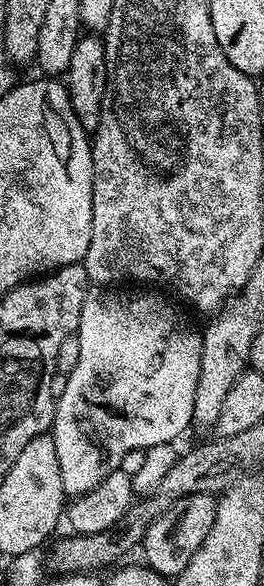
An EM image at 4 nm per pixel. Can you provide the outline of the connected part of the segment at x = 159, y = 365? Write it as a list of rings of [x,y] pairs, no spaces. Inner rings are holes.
[[[102,286],[97,290],[91,291],[89,295],[86,297],[86,301],[84,302],[84,310],[80,310],[80,322],[78,323],[77,330],[77,338],[80,342],[80,362],[76,362],[76,370],[72,370],[65,377],[66,385],[61,385],[60,395],[56,400],[56,407],[54,409],[54,426],[52,429],[52,435],[54,437],[54,441],[56,442],[56,458],[60,458],[60,482],[64,486],[64,490],[66,491],[67,497],[73,498],[76,496],[82,496],[85,492],[91,492],[96,486],[100,486],[100,482],[104,482],[104,478],[108,478],[108,474],[112,474],[113,472],[117,472],[120,469],[120,458],[124,458],[124,454],[128,454],[128,450],[136,450],[137,448],[151,448],[152,446],[160,446],[161,444],[174,444],[177,441],[177,436],[181,434],[182,431],[185,430],[186,427],[191,427],[193,418],[194,418],[194,399],[196,398],[196,382],[200,378],[200,354],[202,353],[202,337],[199,335],[197,331],[193,332],[192,329],[189,328],[188,325],[182,321],[182,316],[177,312],[176,309],[173,308],[172,305],[169,304],[168,301],[165,300],[162,296],[149,296],[149,291],[146,290],[134,290],[138,292],[118,292],[117,287],[110,286]]]

